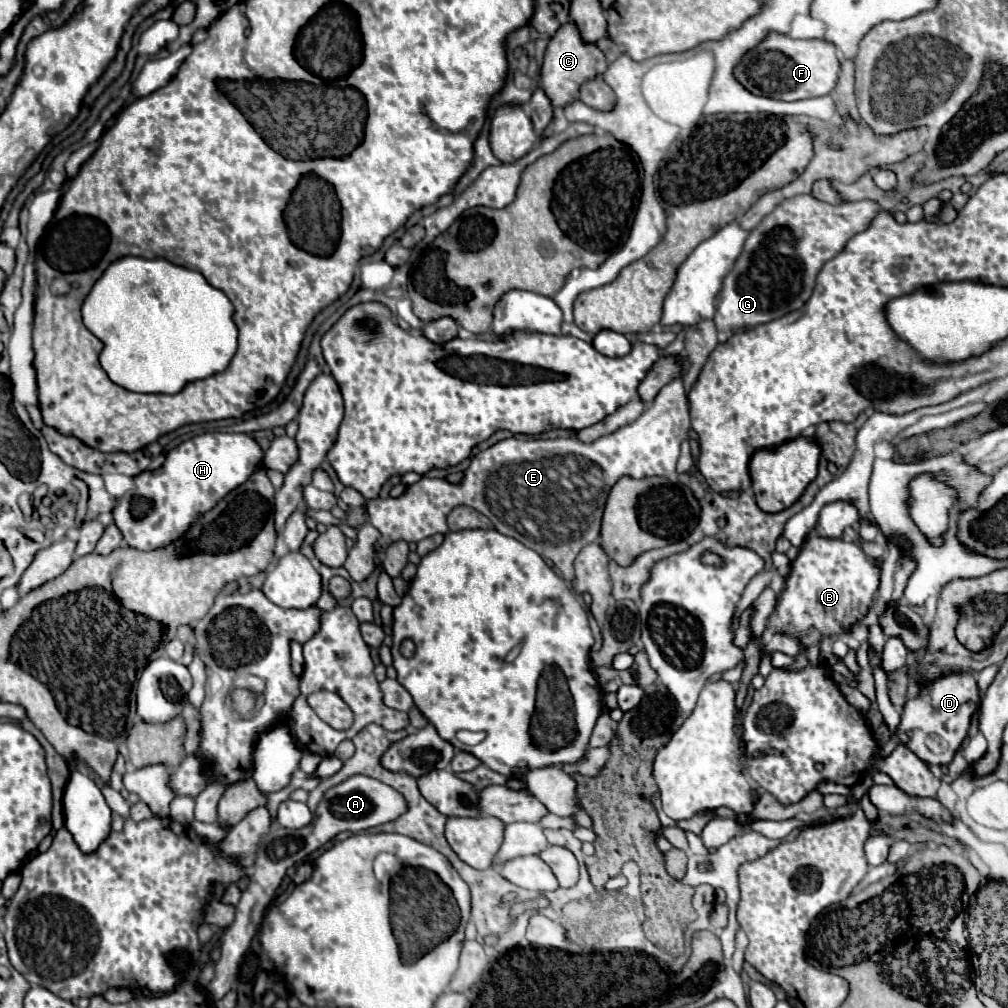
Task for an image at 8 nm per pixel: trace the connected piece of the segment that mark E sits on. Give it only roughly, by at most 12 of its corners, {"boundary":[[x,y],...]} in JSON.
{"boundary":[[681,379],[593,443],[503,439],[461,483],[364,500],[383,549],[449,531],[467,505],[573,561],[623,475],[671,477],[689,431]]}

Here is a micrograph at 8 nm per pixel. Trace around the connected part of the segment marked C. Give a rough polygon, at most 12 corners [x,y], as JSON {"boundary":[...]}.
{"boundary":[[575,23],[547,45],[541,87],[555,107],[603,75],[605,53]]}

